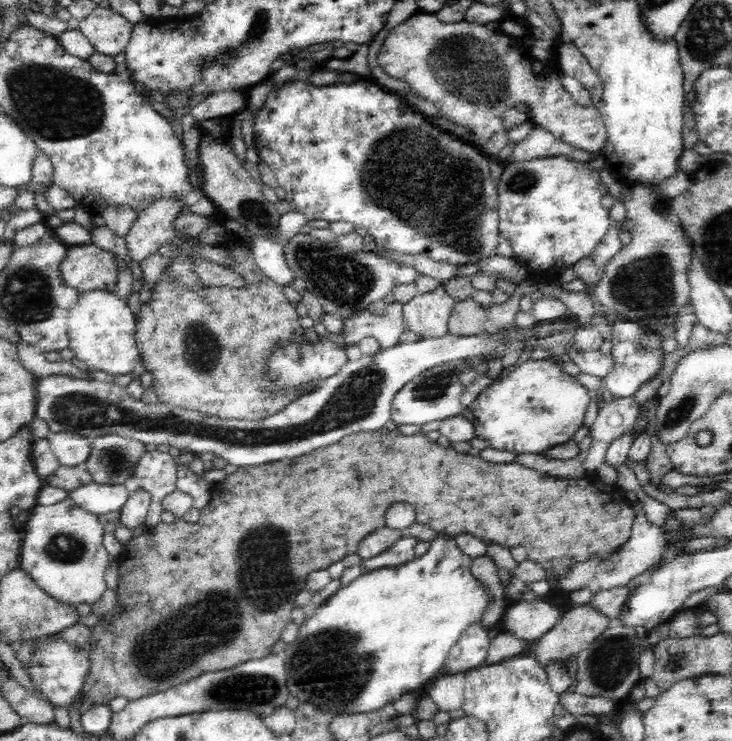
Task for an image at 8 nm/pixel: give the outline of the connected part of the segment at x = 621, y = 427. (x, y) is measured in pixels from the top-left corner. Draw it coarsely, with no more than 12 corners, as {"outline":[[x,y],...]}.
{"outline":[[634,395],[604,402],[592,438],[610,444],[634,424]]}

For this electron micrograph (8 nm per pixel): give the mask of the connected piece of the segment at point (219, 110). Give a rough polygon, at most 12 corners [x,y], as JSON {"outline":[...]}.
{"outline":[[220,90],[192,106],[198,122],[245,110],[246,90]]}

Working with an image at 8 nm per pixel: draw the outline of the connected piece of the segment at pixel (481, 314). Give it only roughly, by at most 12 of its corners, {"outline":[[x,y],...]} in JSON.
{"outline":[[472,299],[457,302],[448,332],[474,336],[488,326],[486,308]]}

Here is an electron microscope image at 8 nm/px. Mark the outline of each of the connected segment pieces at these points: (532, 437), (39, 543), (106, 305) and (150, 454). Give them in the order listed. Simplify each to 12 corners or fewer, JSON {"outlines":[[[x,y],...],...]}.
{"outlines":[[[524,358],[469,408],[492,448],[540,455],[582,428],[591,396]],[[30,510],[19,565],[55,602],[90,605],[112,559],[97,516]],[[112,291],[82,293],[69,348],[90,371],[130,374],[137,320]],[[157,449],[134,466],[152,496],[145,527],[158,524],[162,500],[175,492],[176,459]]]}

